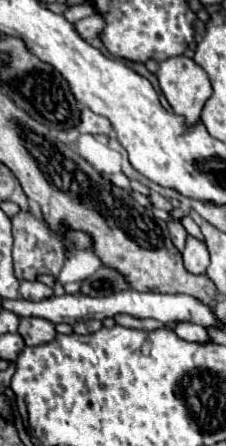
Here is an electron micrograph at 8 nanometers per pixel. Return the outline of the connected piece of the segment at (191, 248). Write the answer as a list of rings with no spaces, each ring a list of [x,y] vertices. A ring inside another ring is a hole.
[[[189,236],[187,246],[183,250],[183,264],[185,264],[185,270],[191,274],[205,274],[205,270],[209,266],[207,246],[201,240]]]

